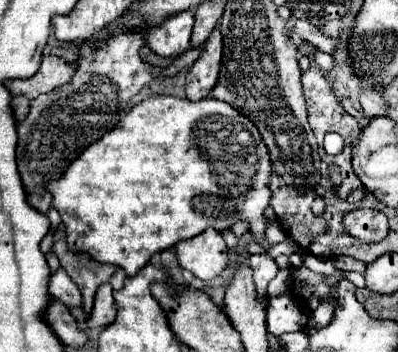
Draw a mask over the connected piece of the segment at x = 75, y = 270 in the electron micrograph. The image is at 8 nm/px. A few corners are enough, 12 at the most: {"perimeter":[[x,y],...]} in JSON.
{"perimeter":[[62,225],[54,233],[52,253],[82,289],[82,309],[92,309],[98,285],[118,267],[92,261],[66,247]]}

